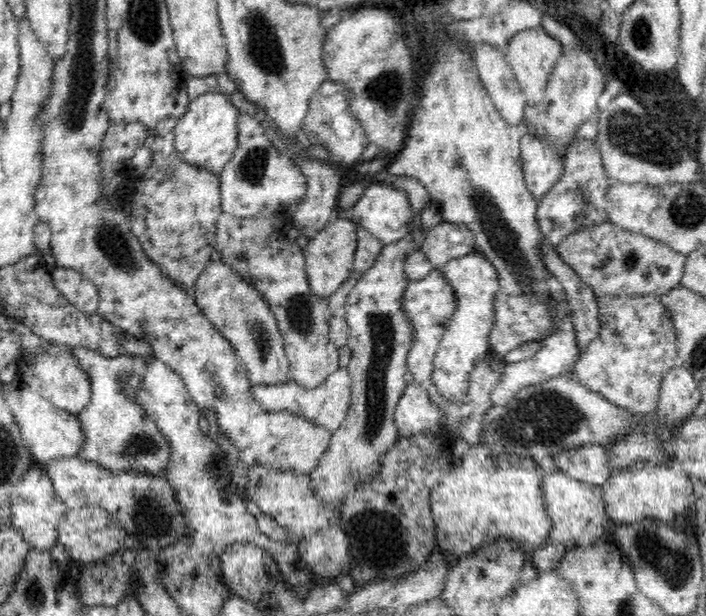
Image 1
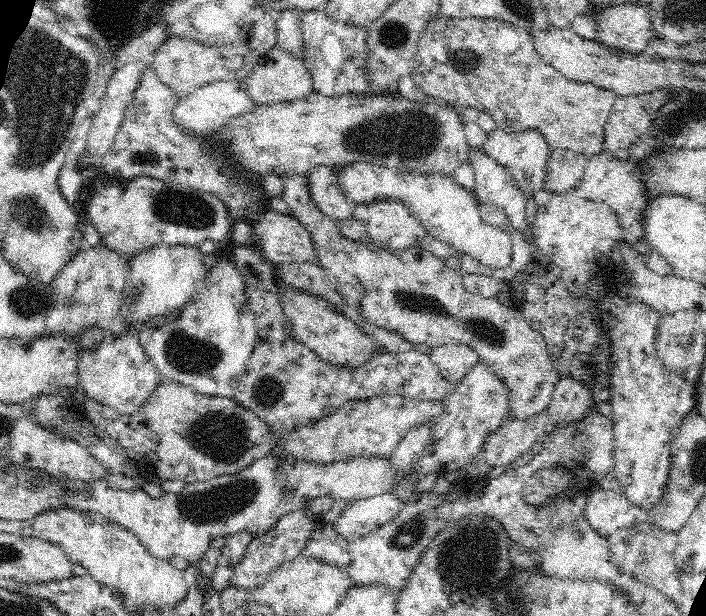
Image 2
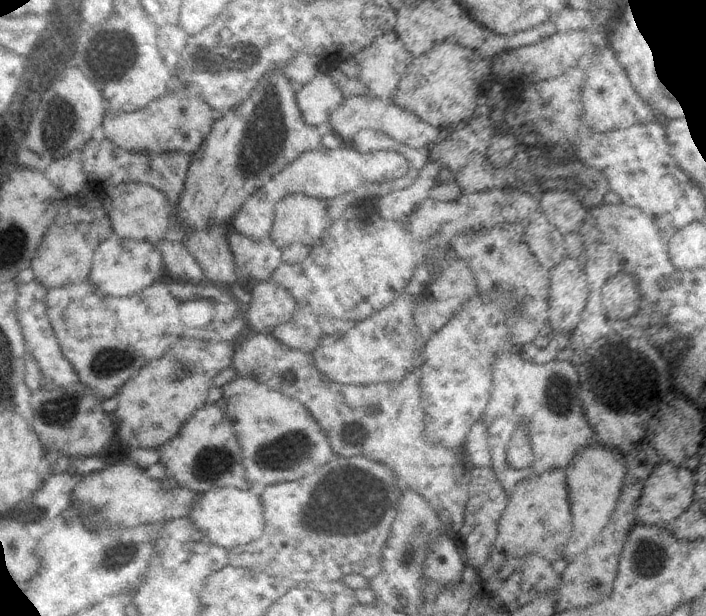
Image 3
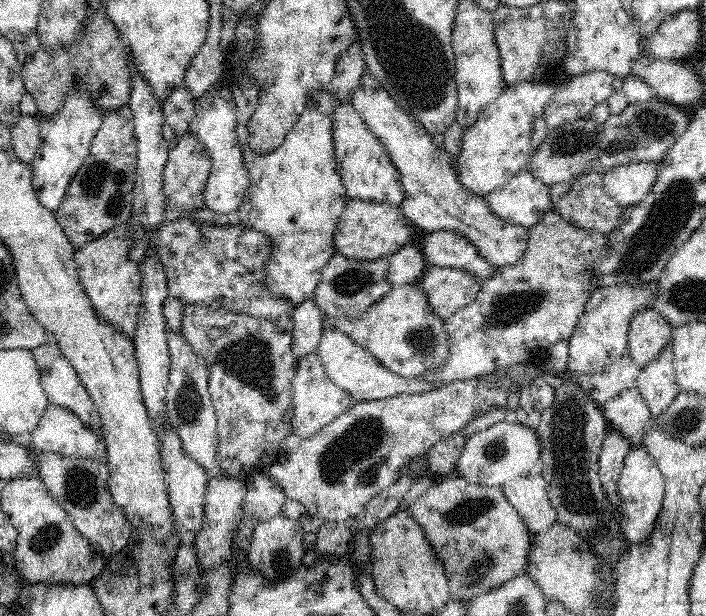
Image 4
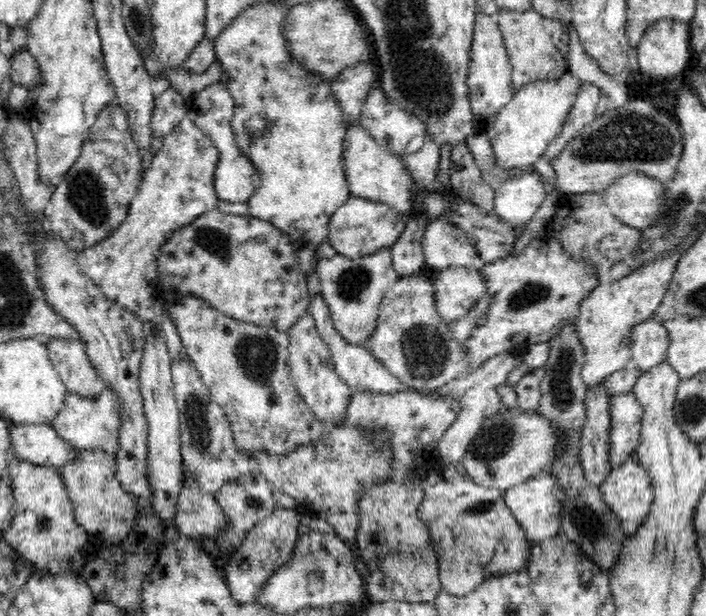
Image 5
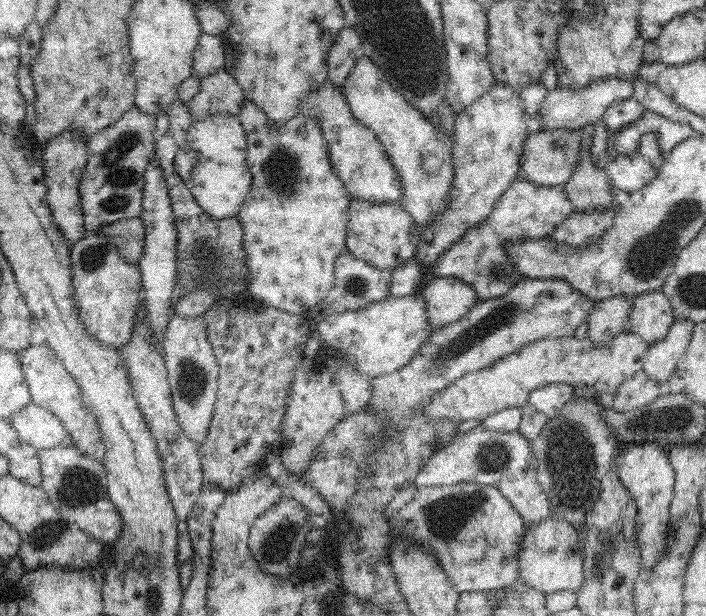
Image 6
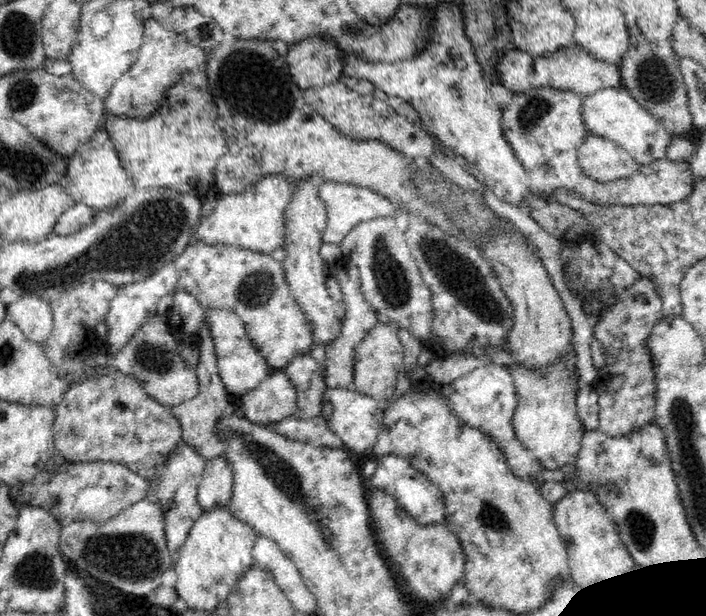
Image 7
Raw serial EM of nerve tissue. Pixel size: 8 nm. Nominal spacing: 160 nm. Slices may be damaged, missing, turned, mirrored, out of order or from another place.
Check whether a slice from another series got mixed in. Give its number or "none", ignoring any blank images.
none

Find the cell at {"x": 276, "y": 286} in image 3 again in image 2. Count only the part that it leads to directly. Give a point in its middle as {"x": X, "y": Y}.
{"x": 281, "y": 236}

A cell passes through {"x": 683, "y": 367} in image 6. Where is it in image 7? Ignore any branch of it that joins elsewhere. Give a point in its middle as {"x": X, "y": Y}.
{"x": 9, "y": 367}

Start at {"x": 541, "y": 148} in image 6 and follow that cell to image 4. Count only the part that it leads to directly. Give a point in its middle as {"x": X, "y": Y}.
{"x": 644, "y": 133}

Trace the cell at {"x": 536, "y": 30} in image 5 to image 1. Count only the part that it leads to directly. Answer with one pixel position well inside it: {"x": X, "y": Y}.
{"x": 532, "y": 56}

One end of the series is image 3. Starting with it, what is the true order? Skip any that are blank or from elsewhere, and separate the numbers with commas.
3, 2, 1, 7, 5, 4, 6

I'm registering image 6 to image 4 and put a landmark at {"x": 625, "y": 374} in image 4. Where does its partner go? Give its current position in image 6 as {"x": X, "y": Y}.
{"x": 632, "y": 370}

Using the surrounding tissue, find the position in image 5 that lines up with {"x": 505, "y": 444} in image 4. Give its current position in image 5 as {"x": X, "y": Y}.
{"x": 498, "y": 448}

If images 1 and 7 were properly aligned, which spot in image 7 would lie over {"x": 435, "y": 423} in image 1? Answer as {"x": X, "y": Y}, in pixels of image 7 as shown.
{"x": 227, "y": 212}

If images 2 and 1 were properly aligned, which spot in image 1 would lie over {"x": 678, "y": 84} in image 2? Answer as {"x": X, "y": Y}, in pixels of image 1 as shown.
{"x": 694, "y": 532}

